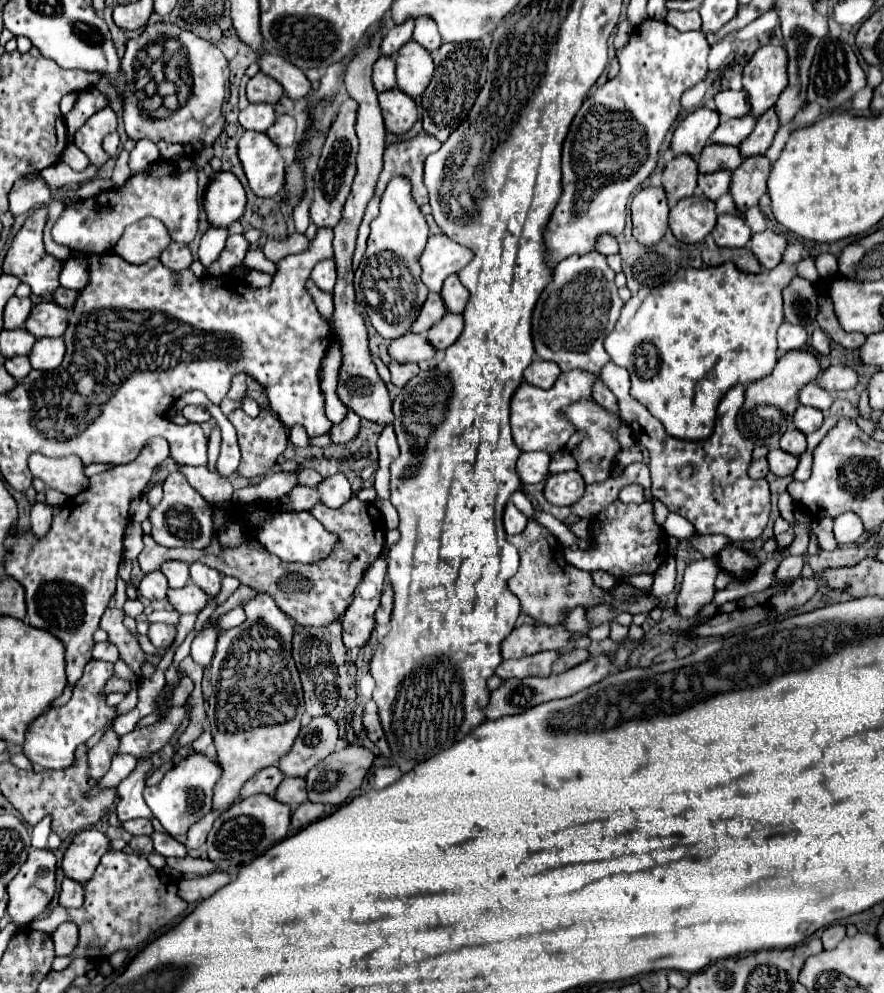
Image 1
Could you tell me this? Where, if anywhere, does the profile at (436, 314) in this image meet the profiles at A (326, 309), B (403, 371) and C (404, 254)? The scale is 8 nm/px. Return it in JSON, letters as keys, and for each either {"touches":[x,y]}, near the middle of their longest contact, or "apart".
{"A":"apart","B":"apart","C":{"touches":[419,312]}}

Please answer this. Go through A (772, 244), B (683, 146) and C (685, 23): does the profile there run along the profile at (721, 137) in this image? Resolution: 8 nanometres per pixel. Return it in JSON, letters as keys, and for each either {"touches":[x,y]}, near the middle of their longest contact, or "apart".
{"A":"apart","B":{"touches":[715,129]},"C":"apart"}

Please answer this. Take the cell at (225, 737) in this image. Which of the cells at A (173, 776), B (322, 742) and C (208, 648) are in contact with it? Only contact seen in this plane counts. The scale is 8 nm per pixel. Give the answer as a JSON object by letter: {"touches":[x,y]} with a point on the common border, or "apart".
{"A":{"touches":[215,783]},"B":{"touches":[292,745]},"C":{"touches":[215,648]}}

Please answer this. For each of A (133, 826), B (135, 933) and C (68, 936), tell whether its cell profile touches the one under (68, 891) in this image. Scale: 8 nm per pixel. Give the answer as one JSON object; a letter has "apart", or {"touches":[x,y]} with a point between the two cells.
{"A":"apart","B":{"touches":[75,907]},"C":"apart"}

